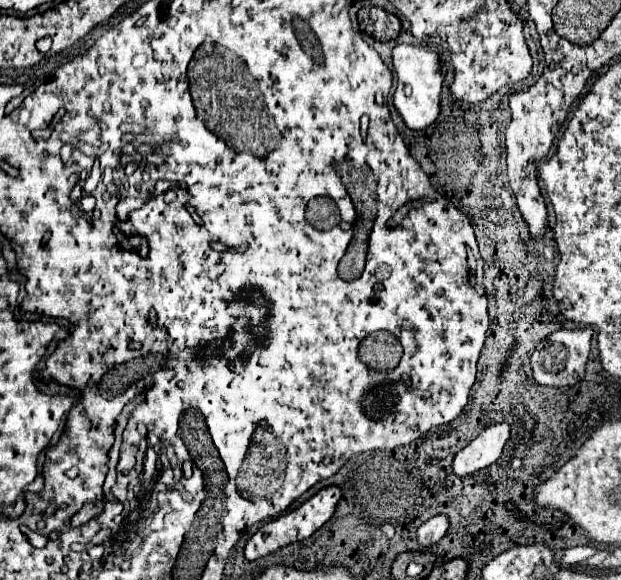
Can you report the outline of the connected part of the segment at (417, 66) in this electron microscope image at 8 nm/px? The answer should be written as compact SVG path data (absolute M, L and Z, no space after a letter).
M397 44L393 48L393 66L397 74L397 92L395 92L395 108L401 114L403 122L411 130L425 130L431 126L439 112L441 112L441 86L443 86L443 74L439 66L439 56L433 50L421 48L421 46L409 46L409 44Z

